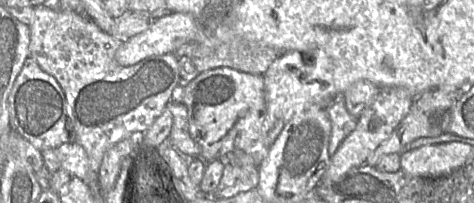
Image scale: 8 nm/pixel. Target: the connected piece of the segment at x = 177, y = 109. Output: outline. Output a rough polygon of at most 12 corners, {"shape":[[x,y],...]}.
{"shape":[[167,105],[173,115],[169,139],[184,156],[199,157],[200,146],[189,132],[186,106]]}

